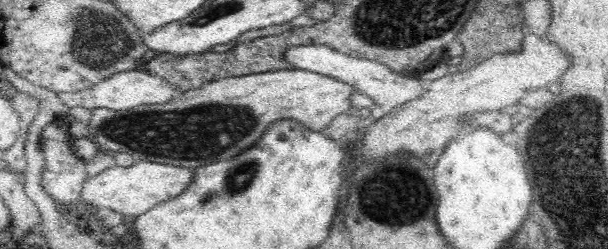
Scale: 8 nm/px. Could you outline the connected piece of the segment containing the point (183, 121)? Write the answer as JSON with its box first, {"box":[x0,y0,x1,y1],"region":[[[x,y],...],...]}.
{"box":[89,68,355,169],"region":[[[295,68],[219,79],[205,87],[181,92],[177,97],[161,104],[140,105],[122,112],[107,108],[94,109],[89,123],[89,138],[95,142],[99,151],[128,153],[133,157],[135,152],[145,153],[151,162],[193,169],[235,157],[244,149],[255,145],[268,125],[280,119],[289,118],[311,130],[321,132],[335,117],[351,109],[351,95],[355,92],[351,85],[343,81],[314,71]]]}

